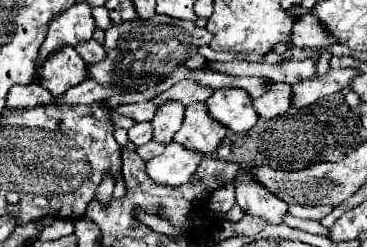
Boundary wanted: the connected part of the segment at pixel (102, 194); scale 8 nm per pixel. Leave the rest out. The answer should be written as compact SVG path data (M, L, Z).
M105 175L103 177L103 181L99 183L99 187L97 187L97 199L101 201L101 203L107 203L109 199L111 199L111 195L113 195L113 177L111 175Z

